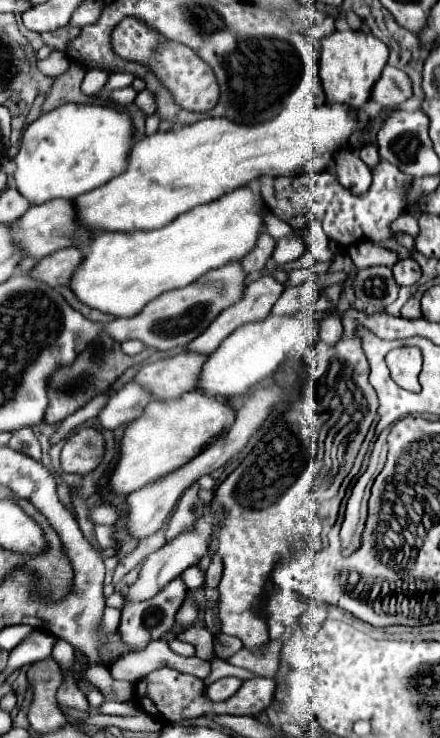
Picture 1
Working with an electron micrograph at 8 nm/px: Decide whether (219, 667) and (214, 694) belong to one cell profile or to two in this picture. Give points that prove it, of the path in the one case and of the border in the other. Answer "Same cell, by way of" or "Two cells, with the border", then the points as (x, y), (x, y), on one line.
Two cells, with the border (205, 687), (208, 687), (210, 684), (212, 684), (212, 682), (215, 682), (216, 680), (225, 677), (238, 677), (243, 680)

